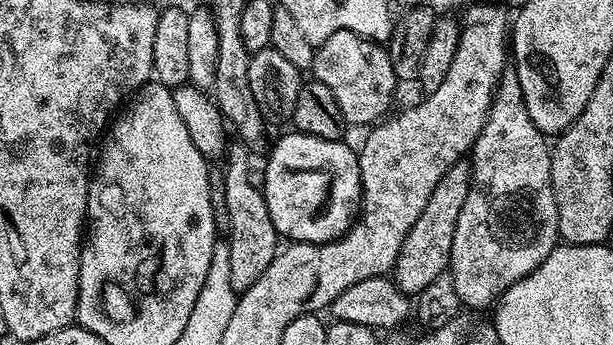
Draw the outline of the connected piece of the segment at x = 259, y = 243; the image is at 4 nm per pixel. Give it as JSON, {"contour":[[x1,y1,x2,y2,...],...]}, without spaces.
{"contour":[[233,141,223,152,223,168,227,183,227,217,229,229,227,242,231,257,231,289,238,293,251,289,259,277,271,265,279,250,279,236,275,225,271,225,271,213,267,213,265,192,253,184,253,175,249,172,250,148,240,141]]}

